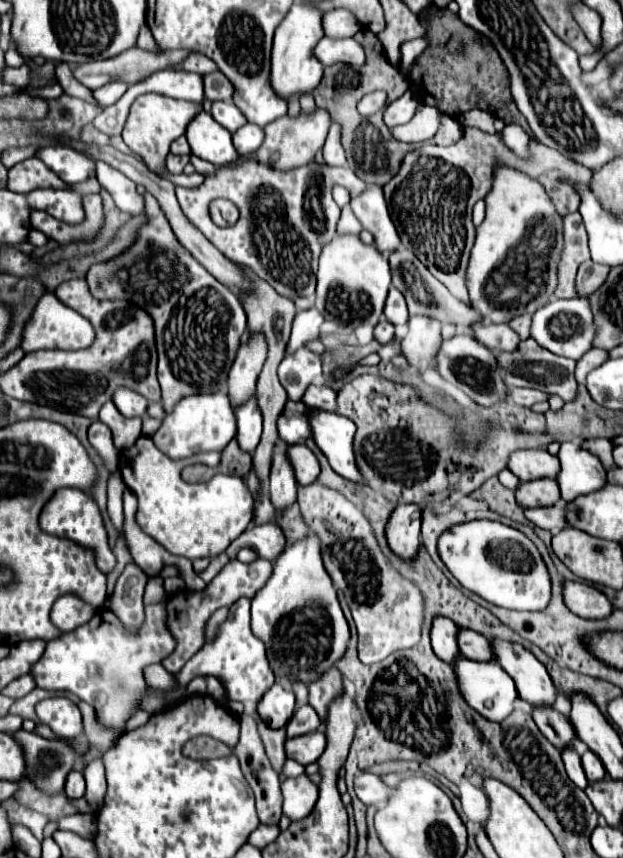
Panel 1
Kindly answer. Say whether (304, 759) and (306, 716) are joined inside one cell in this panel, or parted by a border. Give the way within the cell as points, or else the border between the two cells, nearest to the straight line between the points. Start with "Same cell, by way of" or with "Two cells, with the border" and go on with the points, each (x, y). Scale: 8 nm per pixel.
Two cells, with the border (287, 738), (299, 737), (302, 735), (306, 735), (306, 733), (312, 733), (312, 731), (317, 731), (320, 729)

